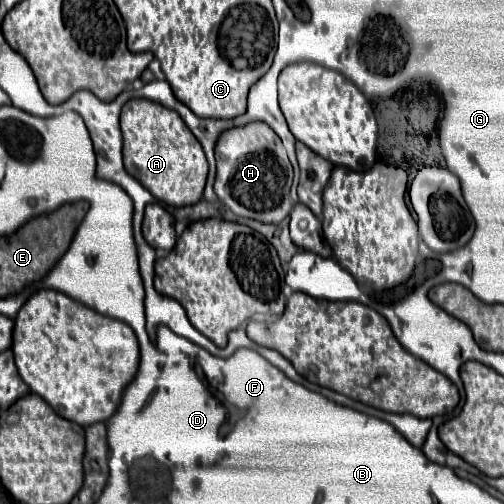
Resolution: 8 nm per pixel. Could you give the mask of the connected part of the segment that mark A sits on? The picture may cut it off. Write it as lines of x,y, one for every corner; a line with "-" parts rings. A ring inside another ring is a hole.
131,99
123,105
121,111
121,131
125,169
143,187
147,187
155,199
173,207
195,205
201,201
209,165
201,143
183,123
177,111
167,109
155,101

